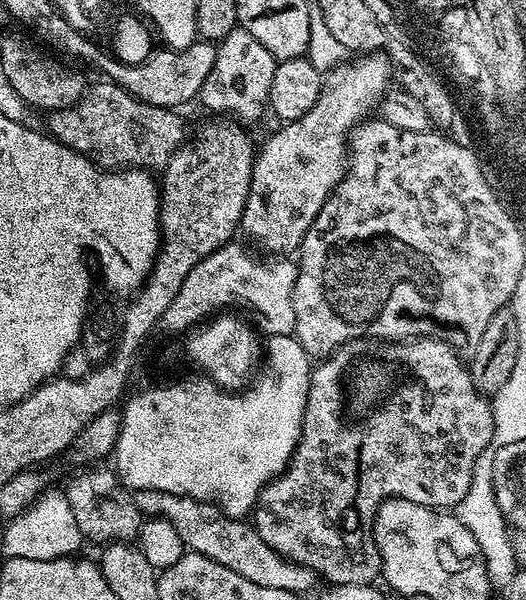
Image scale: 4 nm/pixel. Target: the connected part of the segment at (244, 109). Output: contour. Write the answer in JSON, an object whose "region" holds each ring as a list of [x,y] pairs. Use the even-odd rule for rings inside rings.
{"region":[[[241,28],[228,32],[228,36],[217,43],[218,55],[208,80],[204,80],[204,88],[200,88],[197,101],[203,102],[210,110],[216,110],[220,116],[233,116],[239,123],[251,124],[267,109],[272,88],[272,76],[276,72],[278,62],[252,36],[252,32]]]}

